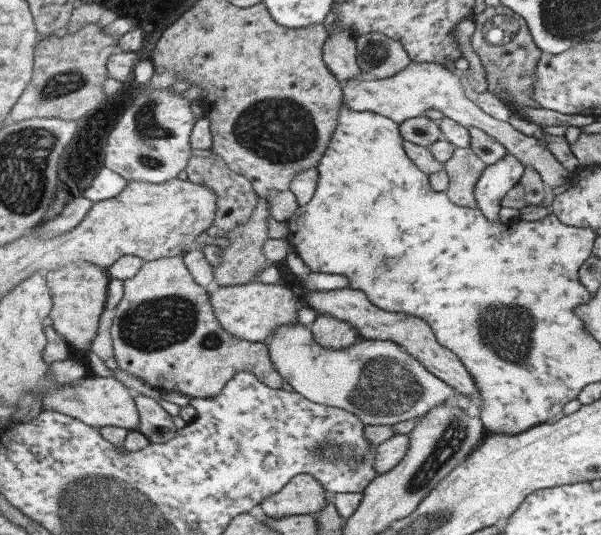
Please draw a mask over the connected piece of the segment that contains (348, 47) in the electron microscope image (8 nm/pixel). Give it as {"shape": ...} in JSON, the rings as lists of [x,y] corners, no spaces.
{"shape":[[[333,29],[322,46],[322,59],[329,72],[342,85],[361,71],[356,63],[356,42],[347,30]]]}

